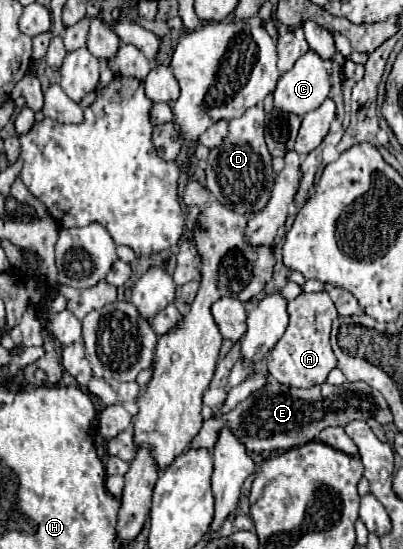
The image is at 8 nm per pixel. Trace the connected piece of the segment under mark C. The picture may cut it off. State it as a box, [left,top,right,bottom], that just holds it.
[274,52,330,116]

